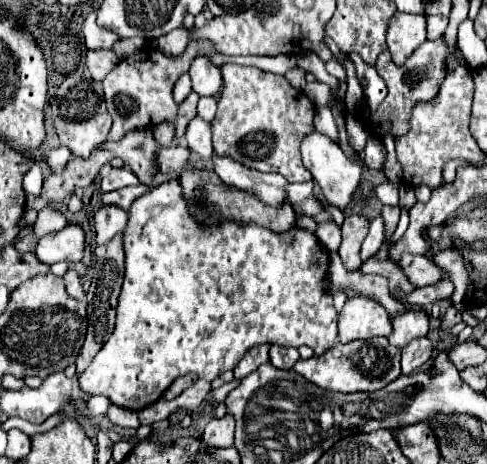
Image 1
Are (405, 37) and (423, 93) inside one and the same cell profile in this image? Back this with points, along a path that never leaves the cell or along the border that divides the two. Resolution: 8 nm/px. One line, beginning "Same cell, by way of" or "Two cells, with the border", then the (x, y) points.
Two cells, with the border (388, 49), (393, 63), (401, 66), (415, 52), (415, 49), (419, 48), (419, 45), (428, 40)

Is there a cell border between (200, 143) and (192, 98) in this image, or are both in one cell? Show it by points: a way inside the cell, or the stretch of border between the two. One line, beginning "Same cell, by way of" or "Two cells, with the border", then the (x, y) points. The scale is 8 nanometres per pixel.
Two cells, with the border (183, 140), (187, 125), (189, 125), (189, 123), (197, 116)

